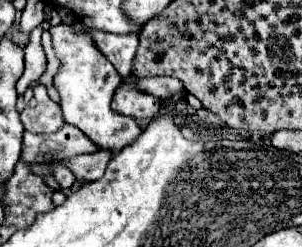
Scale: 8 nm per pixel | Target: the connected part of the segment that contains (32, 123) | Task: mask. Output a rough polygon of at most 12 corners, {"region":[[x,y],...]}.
{"region":[[44,85],[20,113],[30,133],[52,133],[64,125],[60,105]]}

